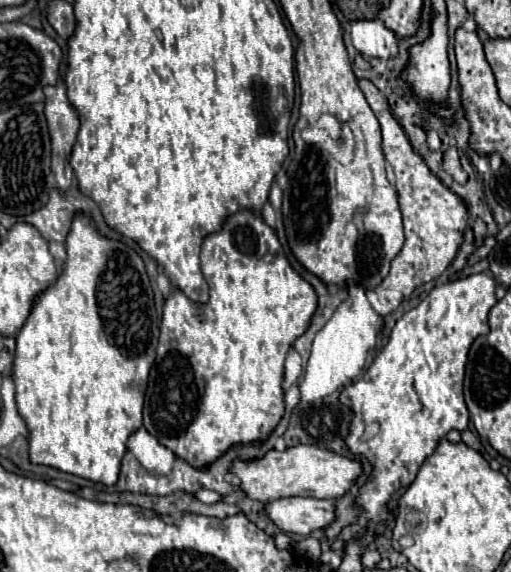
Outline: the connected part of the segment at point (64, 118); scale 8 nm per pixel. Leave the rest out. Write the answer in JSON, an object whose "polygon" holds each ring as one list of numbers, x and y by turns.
{"polygon":[[57,77,57,85,45,87,45,117,51,135,51,159,57,189,65,191,73,185,73,169,69,165,69,157,79,129,79,119,77,111,67,99,67,89,61,77]]}

